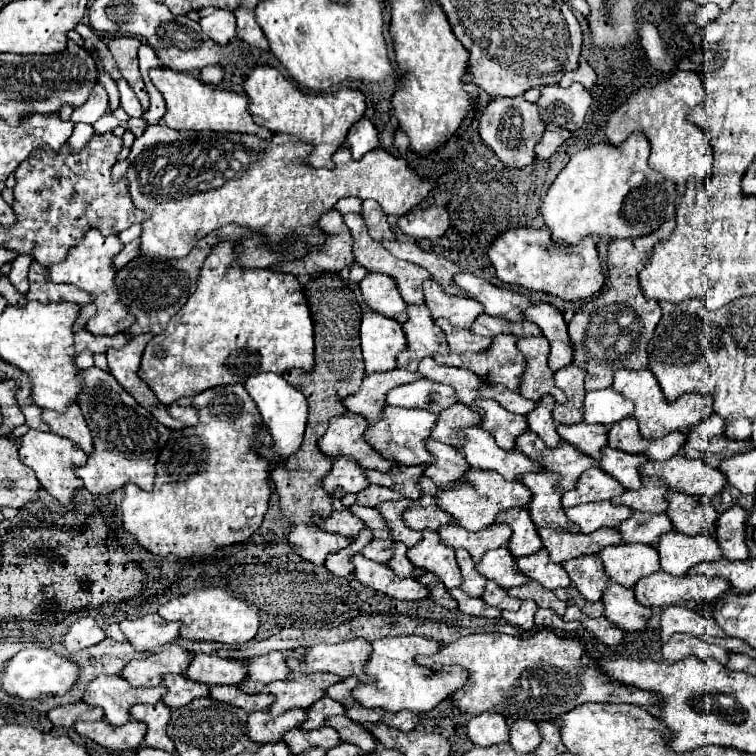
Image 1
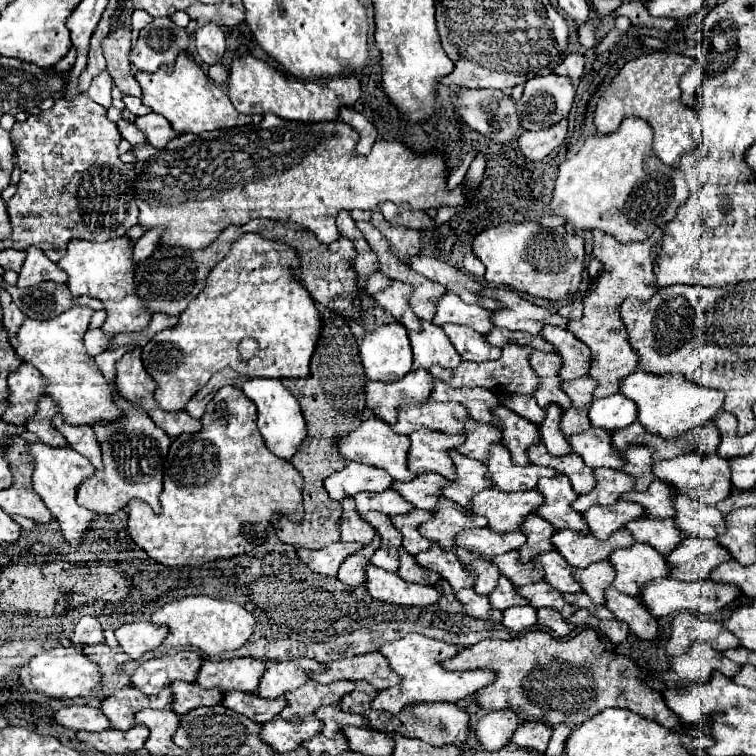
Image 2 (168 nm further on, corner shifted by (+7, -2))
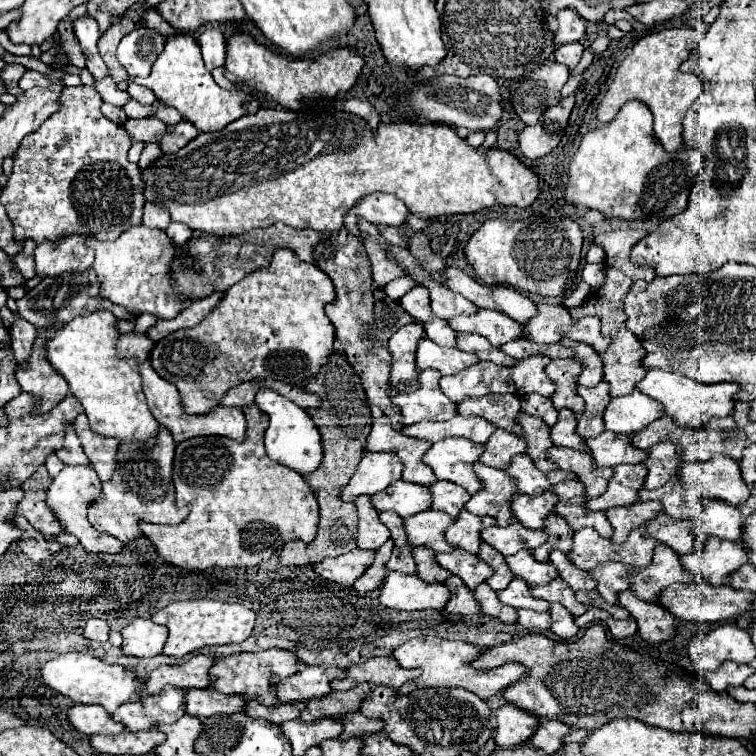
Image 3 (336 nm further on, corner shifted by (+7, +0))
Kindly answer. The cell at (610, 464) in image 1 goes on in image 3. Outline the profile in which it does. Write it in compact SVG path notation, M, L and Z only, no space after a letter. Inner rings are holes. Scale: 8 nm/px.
M659 442L649 450L649 456L643 464L649 470L645 488L655 490L661 488L667 480L671 480L683 462L677 456L677 446L673 442Z

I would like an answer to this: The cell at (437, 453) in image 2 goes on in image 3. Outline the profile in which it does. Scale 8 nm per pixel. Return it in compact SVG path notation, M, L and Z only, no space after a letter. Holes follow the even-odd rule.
M445 438L431 446L423 462L431 466L439 480L449 480L463 486L469 494L477 494L477 490L481 490L481 480L477 480L473 464L479 462L483 450L485 446L465 438Z

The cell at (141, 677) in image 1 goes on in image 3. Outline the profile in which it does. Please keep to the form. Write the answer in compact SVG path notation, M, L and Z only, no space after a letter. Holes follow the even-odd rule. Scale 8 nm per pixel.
M197 654L185 664L179 666L161 666L149 674L145 680L147 692L149 694L159 694L165 686L175 686L181 690L191 690L191 688L209 688L211 678L209 678L209 668L213 666L211 656Z

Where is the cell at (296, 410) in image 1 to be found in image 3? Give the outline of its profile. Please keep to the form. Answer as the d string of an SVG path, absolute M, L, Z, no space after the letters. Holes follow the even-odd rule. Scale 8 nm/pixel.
M263 388L261 394L257 394L255 404L269 416L269 428L265 432L267 456L279 464L293 468L303 476L317 470L323 458L323 446L321 446L321 434L315 422L309 418L307 410L301 410L297 404L293 404L291 400L287 400L285 396L277 394L271 388Z

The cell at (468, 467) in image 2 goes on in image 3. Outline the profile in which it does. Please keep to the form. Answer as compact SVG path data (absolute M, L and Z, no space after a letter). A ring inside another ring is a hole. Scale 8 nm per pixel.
M477 464L475 472L483 482L483 490L471 496L465 508L477 516L493 516L497 518L499 526L507 526L513 520L513 512L509 510L509 498L517 494L513 478L509 478L505 470L497 470L485 464Z

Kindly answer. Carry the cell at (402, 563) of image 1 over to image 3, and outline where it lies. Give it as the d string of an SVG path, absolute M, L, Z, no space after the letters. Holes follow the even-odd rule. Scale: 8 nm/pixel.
M413 548L413 558L417 562L417 576L425 582L445 582L449 572L435 562L435 552L429 548Z

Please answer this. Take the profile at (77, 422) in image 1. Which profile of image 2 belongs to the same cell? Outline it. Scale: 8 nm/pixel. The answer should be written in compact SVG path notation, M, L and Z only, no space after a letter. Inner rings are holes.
M55 414L51 422L65 436L65 440L69 442L69 446L73 450L83 454L95 468L99 468L99 470L103 468L103 464L101 464L101 448L99 448L97 440L95 440L95 434L93 434L91 426L85 426L85 424L83 426L67 426L63 422L61 414Z

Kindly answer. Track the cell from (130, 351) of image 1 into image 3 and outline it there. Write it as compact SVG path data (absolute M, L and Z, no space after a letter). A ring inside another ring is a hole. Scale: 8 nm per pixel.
M145 360L141 366L139 366L139 372L141 372L141 378L143 378L143 394L147 398L147 404L149 404L149 410L151 414L155 416L155 420L165 426L175 442L183 442L183 440L189 440L193 436L227 436L231 440L237 440L241 442L245 438L245 430L247 430L247 424L245 424L245 414L241 408L227 408L227 406L219 406L215 412L211 414L203 414L203 416L191 416L183 410L181 406L181 400L179 400L179 390L163 380L155 370L153 366Z

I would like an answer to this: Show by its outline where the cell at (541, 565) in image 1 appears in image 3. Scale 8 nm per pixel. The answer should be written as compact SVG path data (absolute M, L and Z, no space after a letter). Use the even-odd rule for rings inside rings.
M553 550L551 552L551 564L555 564L555 568L559 570L559 576L577 592L577 590L593 590L597 584L591 578L591 574L587 570L581 570L577 566L573 566L573 562L567 558L567 554Z

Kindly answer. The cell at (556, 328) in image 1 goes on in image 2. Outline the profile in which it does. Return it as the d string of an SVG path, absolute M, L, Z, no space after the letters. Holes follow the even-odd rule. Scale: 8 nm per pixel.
M549 326L541 330L541 336L555 346L555 352L563 358L563 364L559 368L559 378L561 380L575 380L587 374L589 370L589 348L579 342L573 332L559 328L559 326Z

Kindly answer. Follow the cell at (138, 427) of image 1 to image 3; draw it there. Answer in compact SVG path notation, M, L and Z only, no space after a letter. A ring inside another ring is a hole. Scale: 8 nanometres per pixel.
M167 428L155 438L143 442L121 442L117 452L117 470L111 482L103 484L103 496L89 508L89 522L99 530L105 532L123 544L129 544L141 538L141 530L137 524L151 522L151 524L179 524L187 518L185 508L175 506L175 486L171 480L173 470L173 456L175 456L175 442Z

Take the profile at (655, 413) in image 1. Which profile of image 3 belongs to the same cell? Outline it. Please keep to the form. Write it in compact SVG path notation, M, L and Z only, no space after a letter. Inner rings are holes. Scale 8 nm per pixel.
M647 370L647 376L637 384L637 388L663 404L665 414L673 418L679 426L687 428L701 428L709 422L709 418L719 416L731 416L733 414L733 396L739 392L739 386L735 382L719 382L719 384L701 384L693 382L691 378L679 376L675 372L665 372L665 370Z

